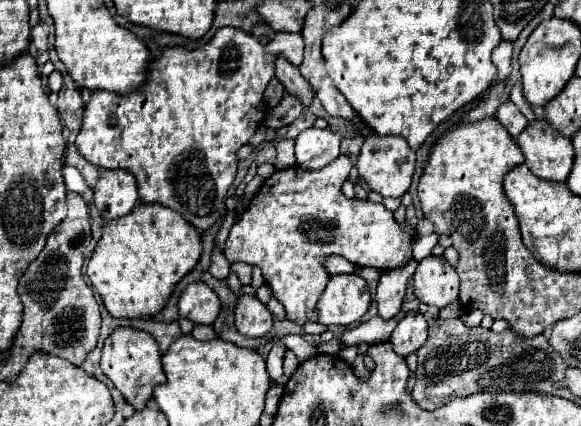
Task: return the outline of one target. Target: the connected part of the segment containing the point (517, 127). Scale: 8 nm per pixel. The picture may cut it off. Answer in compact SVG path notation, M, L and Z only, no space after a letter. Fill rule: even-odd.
M509 100L509 102L503 102L497 110L497 120L501 120L501 124L509 130L509 134L517 140L517 134L521 134L521 130L527 126L527 120L525 116L521 114L521 110Z

